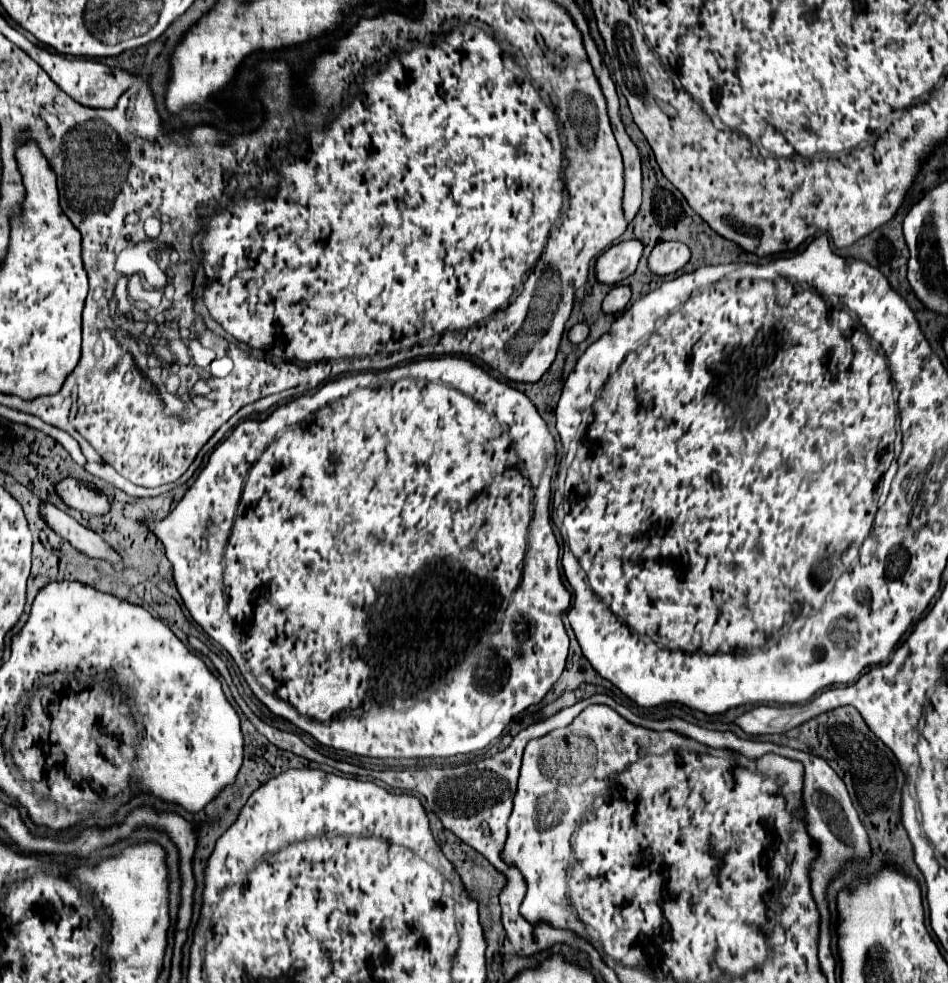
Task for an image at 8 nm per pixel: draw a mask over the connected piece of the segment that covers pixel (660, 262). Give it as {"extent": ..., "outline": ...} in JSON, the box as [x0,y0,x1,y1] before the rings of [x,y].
{"extent":[647,241,691,275],"outline":[[[667,241],[667,243],[657,243],[647,259],[647,265],[651,273],[655,275],[669,275],[679,271],[691,257],[691,251],[685,243],[677,241]]]}

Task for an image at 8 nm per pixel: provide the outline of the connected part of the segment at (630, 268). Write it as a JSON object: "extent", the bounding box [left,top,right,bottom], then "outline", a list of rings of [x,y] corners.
{"extent":[595,239,643,285],"outline":[[[631,239],[631,241],[617,243],[605,253],[601,253],[595,263],[597,281],[605,285],[615,285],[627,279],[629,275],[633,275],[641,259],[641,251],[643,251],[641,241]]]}

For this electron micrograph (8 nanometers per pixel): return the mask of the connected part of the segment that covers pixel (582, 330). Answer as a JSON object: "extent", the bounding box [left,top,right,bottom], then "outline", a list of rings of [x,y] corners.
{"extent":[569,323,589,345],"outline":[[[577,323],[577,325],[573,325],[573,327],[571,327],[571,331],[569,331],[569,341],[577,345],[577,343],[585,341],[587,333],[589,333],[589,327],[587,327],[585,323]]]}

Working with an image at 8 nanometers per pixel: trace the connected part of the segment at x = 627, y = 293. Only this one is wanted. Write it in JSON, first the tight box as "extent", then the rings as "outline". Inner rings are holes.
{"extent":[603,285,631,313],"outline":[[[617,285],[613,287],[607,297],[603,299],[603,313],[617,313],[627,307],[631,299],[631,289],[627,285]]]}

